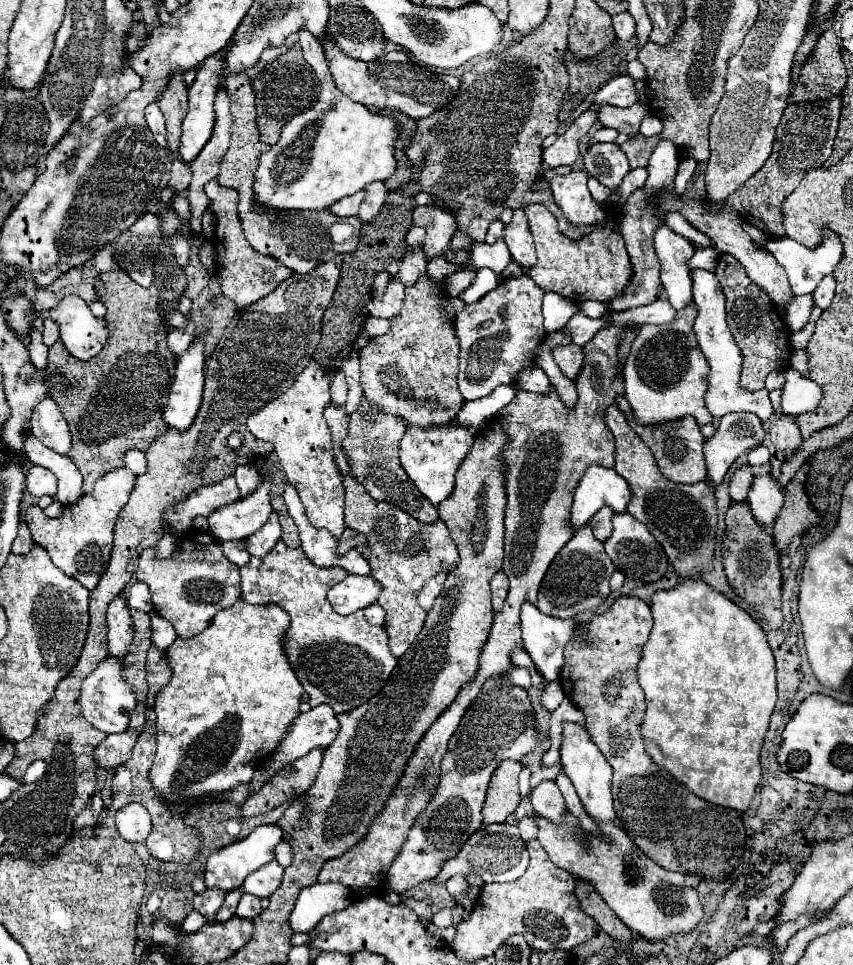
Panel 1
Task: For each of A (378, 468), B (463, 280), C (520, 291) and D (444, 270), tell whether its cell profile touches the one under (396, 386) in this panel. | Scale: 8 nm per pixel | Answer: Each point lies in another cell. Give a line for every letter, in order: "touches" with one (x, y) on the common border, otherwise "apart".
A: touches (383, 411)
B: touches (443, 291)
C: touches (458, 362)
D: touches (432, 280)

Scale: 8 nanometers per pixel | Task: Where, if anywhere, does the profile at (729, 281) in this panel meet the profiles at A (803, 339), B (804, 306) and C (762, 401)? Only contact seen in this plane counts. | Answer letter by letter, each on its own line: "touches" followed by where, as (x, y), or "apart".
A: touches (790, 342)
B: touches (786, 322)
C: touches (733, 337)

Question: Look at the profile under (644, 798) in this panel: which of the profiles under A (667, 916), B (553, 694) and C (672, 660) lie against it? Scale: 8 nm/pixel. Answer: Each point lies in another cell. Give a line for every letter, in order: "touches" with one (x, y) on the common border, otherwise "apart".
A: touches (646, 854)
B: touches (562, 688)
C: touches (643, 739)

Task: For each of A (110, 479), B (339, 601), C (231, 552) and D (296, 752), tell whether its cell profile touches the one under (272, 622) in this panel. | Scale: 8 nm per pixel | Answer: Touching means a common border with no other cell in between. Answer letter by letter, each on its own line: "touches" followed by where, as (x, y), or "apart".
A: apart
B: apart
C: apart
D: touches (276, 750)

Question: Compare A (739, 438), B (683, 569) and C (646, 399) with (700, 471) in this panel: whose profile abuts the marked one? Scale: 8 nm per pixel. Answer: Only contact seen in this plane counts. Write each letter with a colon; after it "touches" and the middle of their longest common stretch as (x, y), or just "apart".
A: touches (705, 459)
B: touches (652, 452)
C: touches (659, 423)

